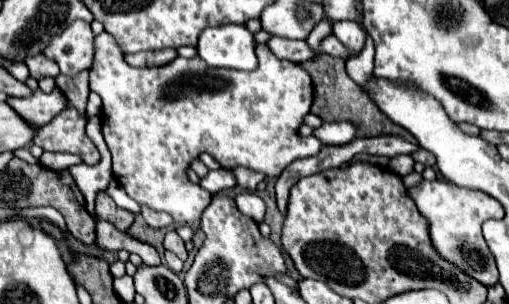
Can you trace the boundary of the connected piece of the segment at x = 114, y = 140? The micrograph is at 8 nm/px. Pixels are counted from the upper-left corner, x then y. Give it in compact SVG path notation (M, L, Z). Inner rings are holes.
M103 32L95 36L95 62L89 72L89 88L103 100L103 136L113 156L113 174L135 202L167 212L173 222L199 230L201 214L211 202L211 196L189 182L185 170L201 152L209 152L223 168L245 166L263 172L267 178L277 178L299 158L319 154L323 144L317 138L301 138L297 134L313 100L309 74L299 64L279 60L267 44L257 44L257 58L259 66L253 72L211 68L199 58L175 58L159 68L133 68L123 60L123 52L111 34Z

